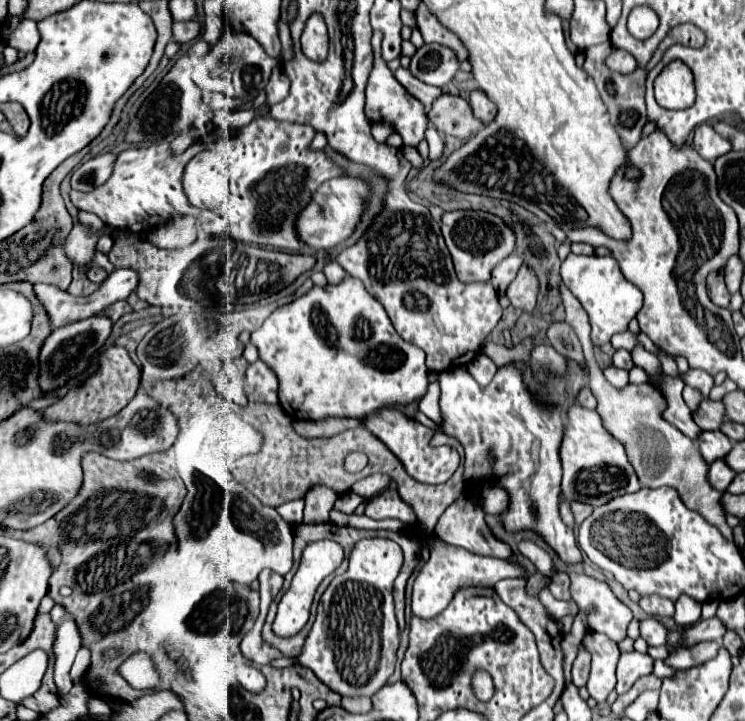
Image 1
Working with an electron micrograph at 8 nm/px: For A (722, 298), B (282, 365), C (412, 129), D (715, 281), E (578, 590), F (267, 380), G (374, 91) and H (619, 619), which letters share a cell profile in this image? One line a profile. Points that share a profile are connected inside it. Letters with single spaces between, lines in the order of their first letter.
A D
B
C G
E H
F

